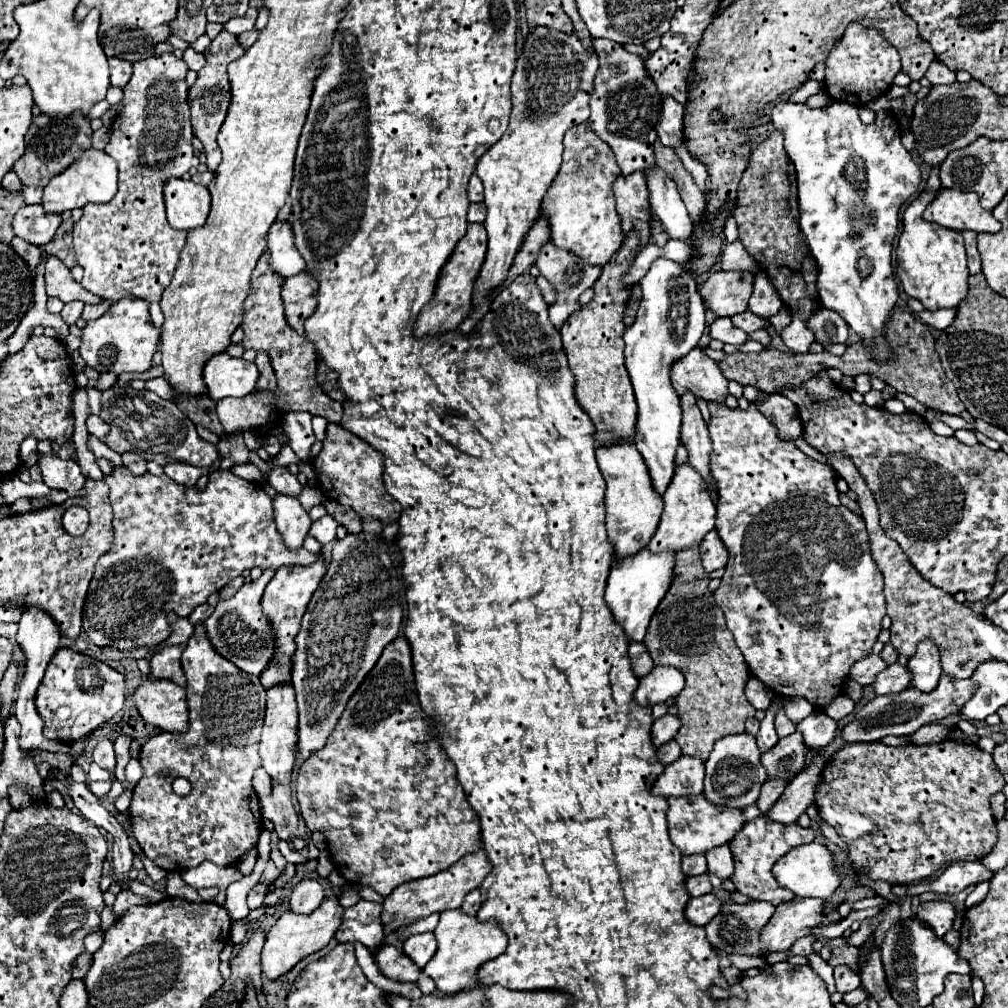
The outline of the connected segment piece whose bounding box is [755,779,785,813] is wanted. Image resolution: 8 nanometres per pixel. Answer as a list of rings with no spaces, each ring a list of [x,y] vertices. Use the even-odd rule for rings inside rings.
[[[771,779],[771,781],[763,783],[759,799],[755,801],[755,805],[759,807],[759,811],[767,813],[771,809],[771,805],[781,797],[783,789],[785,789],[785,783],[781,783],[781,779]]]

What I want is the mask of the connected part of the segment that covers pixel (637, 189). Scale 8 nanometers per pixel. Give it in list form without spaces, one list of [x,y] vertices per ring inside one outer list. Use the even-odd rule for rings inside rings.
[[[643,175],[617,177],[613,183],[613,195],[617,201],[617,213],[621,217],[623,235],[637,231],[639,233],[639,251],[641,251],[649,243],[647,211],[643,211],[643,207],[649,207],[645,177]]]

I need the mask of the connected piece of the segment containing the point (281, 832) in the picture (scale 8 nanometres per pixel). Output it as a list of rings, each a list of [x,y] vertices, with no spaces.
[[[273,785],[271,797],[261,797],[263,817],[275,823],[275,831],[283,841],[291,841],[291,835],[297,831],[297,813],[293,809],[289,787]]]

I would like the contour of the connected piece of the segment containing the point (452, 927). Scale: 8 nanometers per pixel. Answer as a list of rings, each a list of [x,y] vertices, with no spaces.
[[[451,909],[441,913],[441,919],[433,933],[439,947],[437,953],[431,957],[431,961],[423,967],[423,971],[435,981],[437,989],[447,995],[475,987],[479,983],[477,981],[479,967],[499,957],[507,949],[507,935],[499,929],[495,921],[483,923],[477,917],[465,915],[461,909]]]

